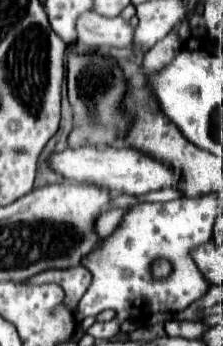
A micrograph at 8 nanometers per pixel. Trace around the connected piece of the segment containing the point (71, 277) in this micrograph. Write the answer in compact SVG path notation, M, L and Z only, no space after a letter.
M79 265L73 269L61 269L61 271L45 271L29 279L29 283L57 283L65 291L65 305L75 311L79 299L87 291L91 283L91 273Z

